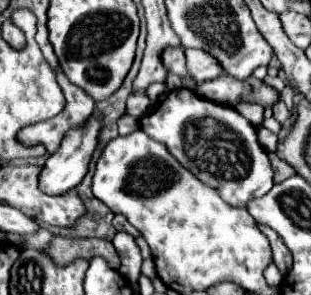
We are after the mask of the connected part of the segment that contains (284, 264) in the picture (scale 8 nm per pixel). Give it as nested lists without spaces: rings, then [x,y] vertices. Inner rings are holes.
[[[260,225],[260,231],[266,233],[266,237],[270,239],[270,247],[272,247],[272,253],[274,253],[276,267],[280,269],[282,275],[288,275],[288,271],[292,269],[292,255],[290,255],[290,251],[286,249],[286,245],[282,243],[282,239],[278,237],[276,231],[272,231],[270,227],[264,227],[264,225]]]

